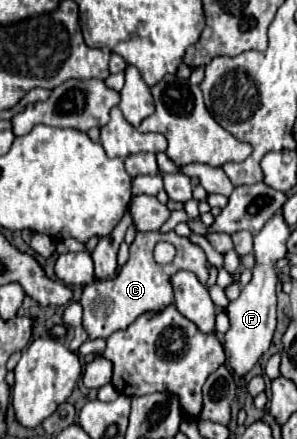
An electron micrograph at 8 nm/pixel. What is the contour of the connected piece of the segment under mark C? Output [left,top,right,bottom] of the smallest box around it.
[81,231,209,339]

